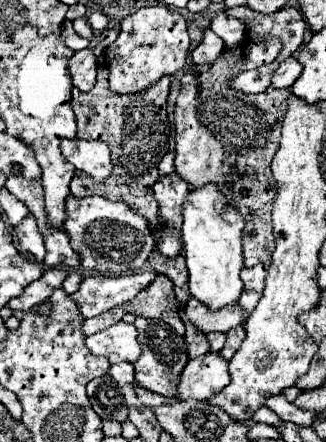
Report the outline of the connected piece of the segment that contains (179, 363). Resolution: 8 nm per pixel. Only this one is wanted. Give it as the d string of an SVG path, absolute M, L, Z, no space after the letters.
M137 317L135 327L139 331L139 343L141 343L141 357L135 365L135 383L139 383L143 389L153 391L157 395L165 397L177 397L177 381L189 361L187 357L187 345L181 335L177 335L165 321L161 319L145 319Z

